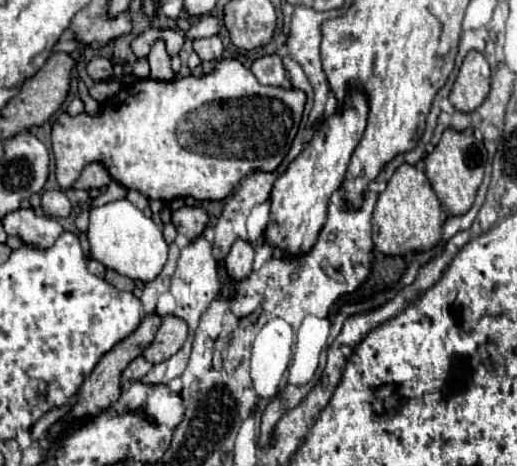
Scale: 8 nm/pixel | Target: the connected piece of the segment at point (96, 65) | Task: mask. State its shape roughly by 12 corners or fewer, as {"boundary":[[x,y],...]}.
{"boundary":[[101,56],[87,62],[87,74],[99,82],[113,74],[111,62]]}

